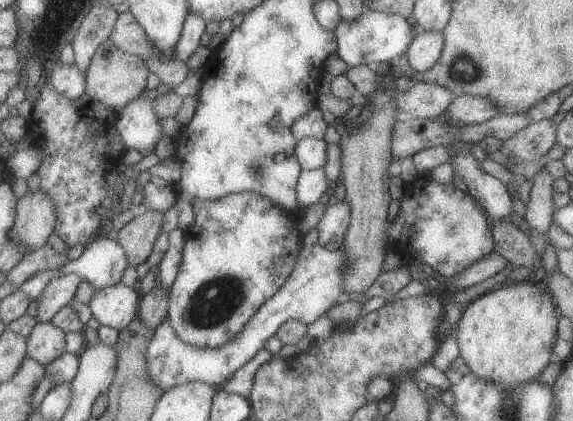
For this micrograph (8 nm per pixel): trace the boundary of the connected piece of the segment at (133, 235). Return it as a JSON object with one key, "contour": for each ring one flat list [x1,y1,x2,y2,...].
{"contour":[[147,210,120,231,118,240,128,250,133,266,148,262,153,255,157,239,163,233,163,217,162,212]]}

